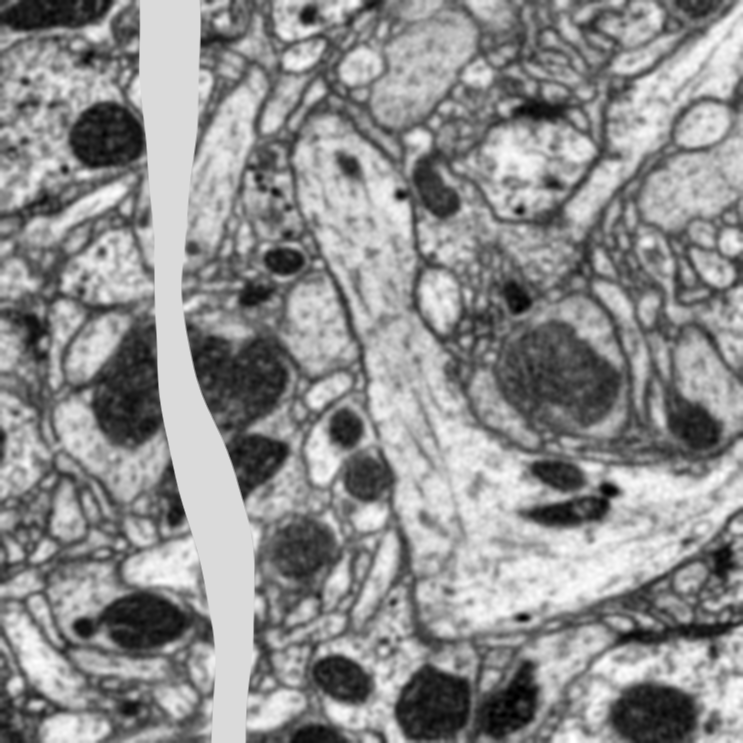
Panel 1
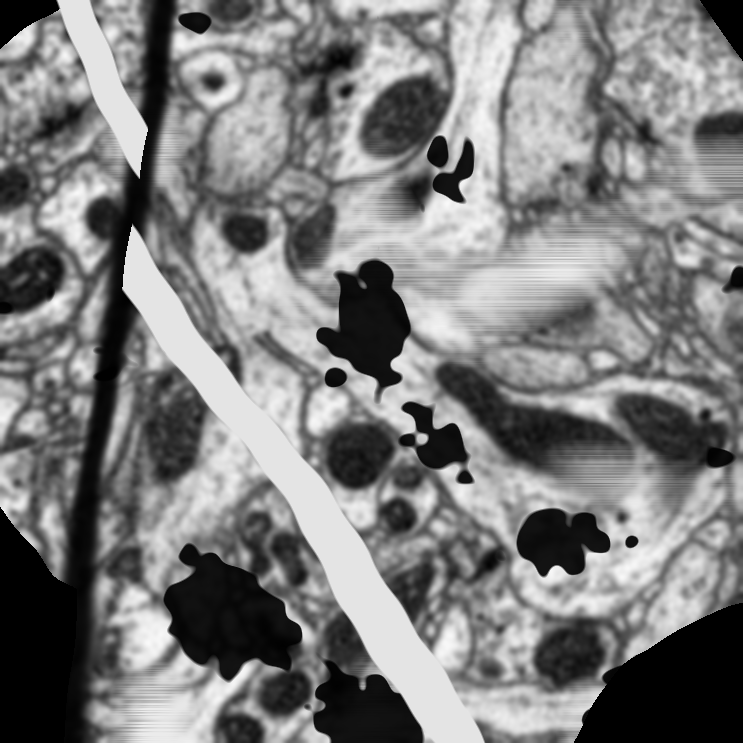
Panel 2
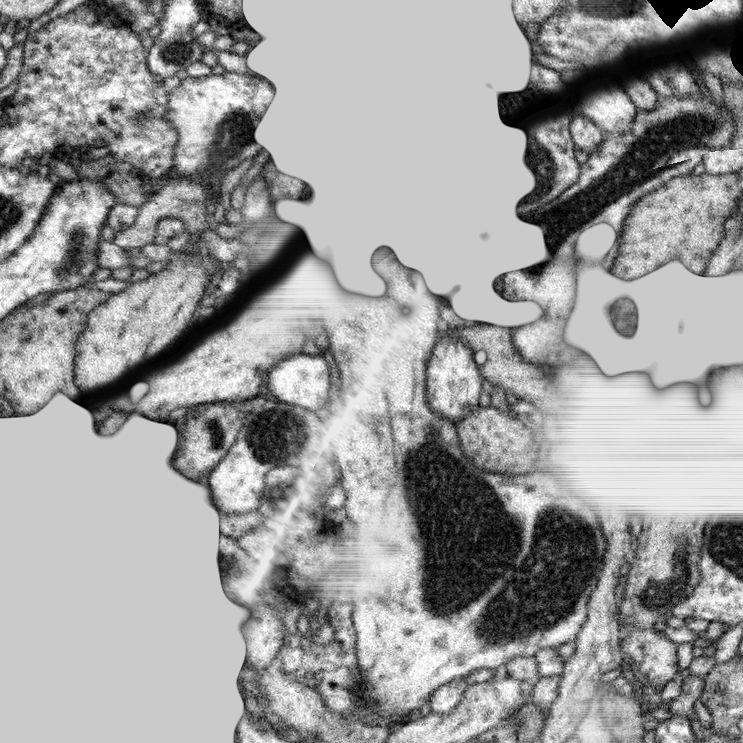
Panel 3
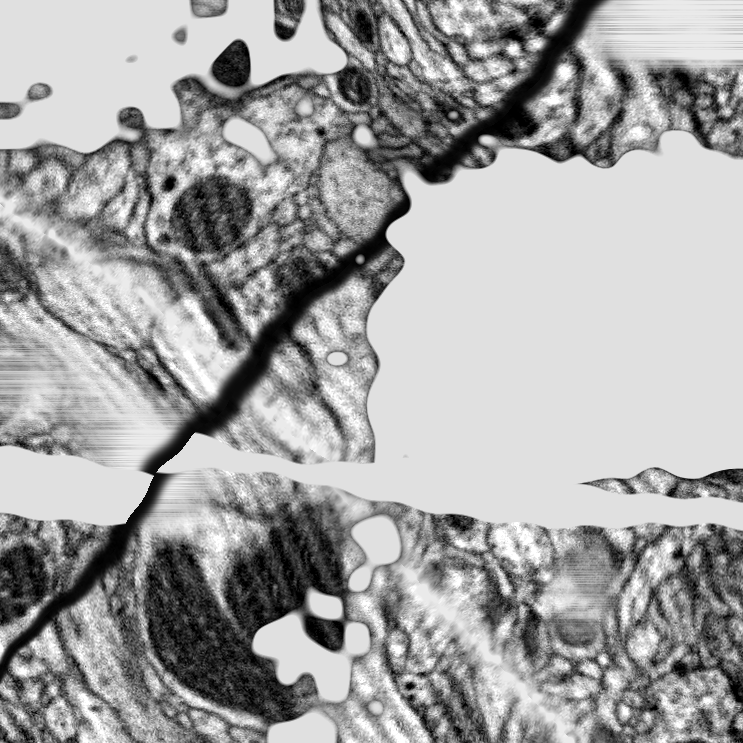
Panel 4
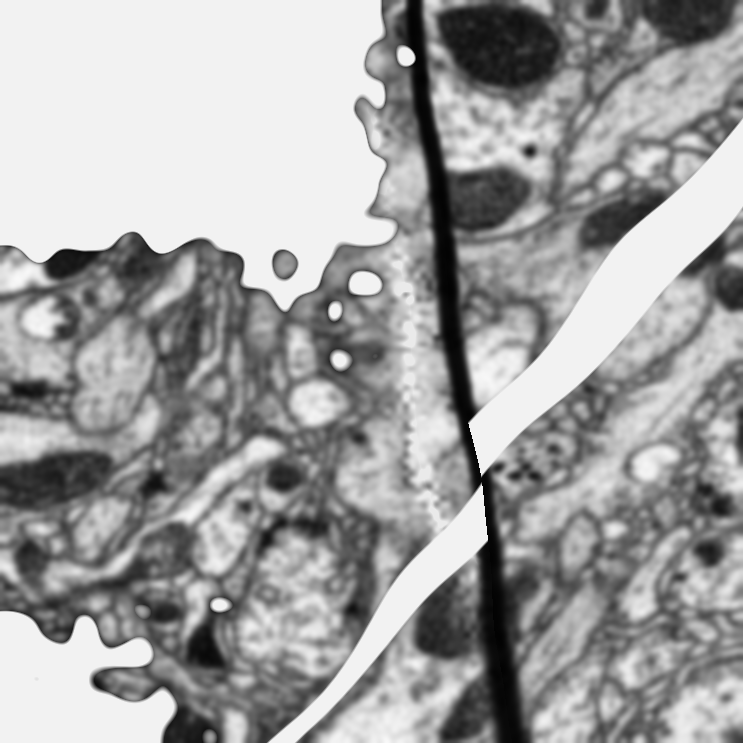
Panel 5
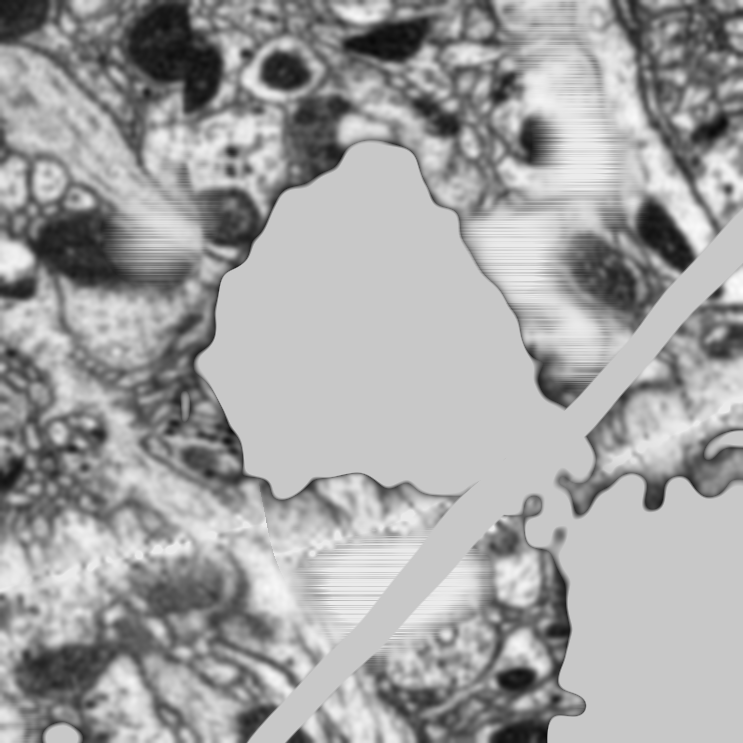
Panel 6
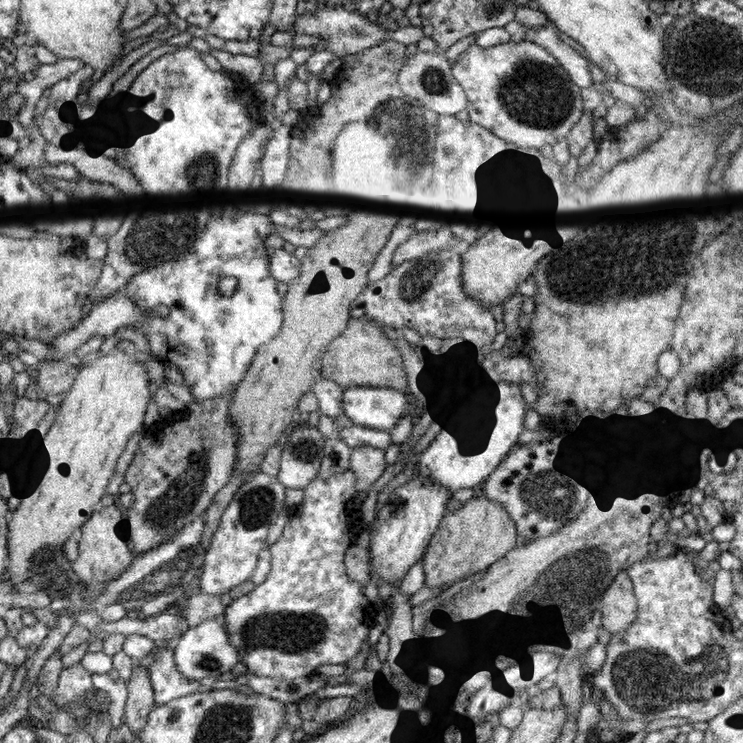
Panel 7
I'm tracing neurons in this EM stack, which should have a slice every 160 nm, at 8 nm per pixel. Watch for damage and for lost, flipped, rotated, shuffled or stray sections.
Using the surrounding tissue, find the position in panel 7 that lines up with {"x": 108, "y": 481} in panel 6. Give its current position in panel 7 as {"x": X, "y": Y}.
{"x": 624, "y": 515}

